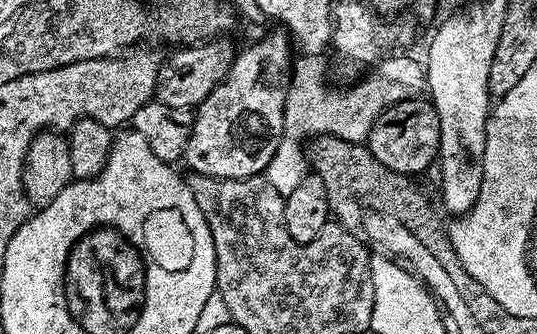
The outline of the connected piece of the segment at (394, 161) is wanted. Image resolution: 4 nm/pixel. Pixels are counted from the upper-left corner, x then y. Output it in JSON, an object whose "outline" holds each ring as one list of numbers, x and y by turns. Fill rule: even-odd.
{"outline":[[419,97,400,101,384,113,376,117,372,125,370,135,364,140,365,146,369,147,372,157,380,161,380,165,388,165,401,175,418,177,421,171,426,171,438,157,440,145,440,117,436,117,436,109,429,98]]}

